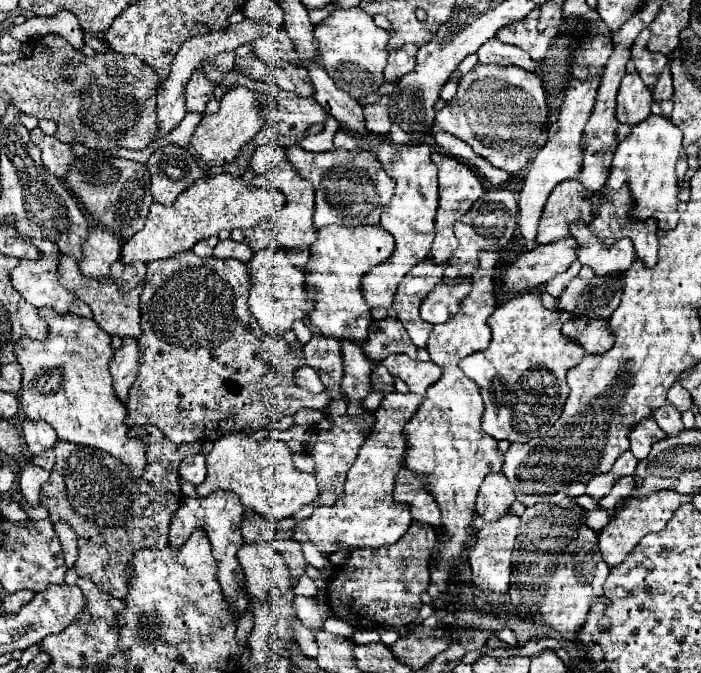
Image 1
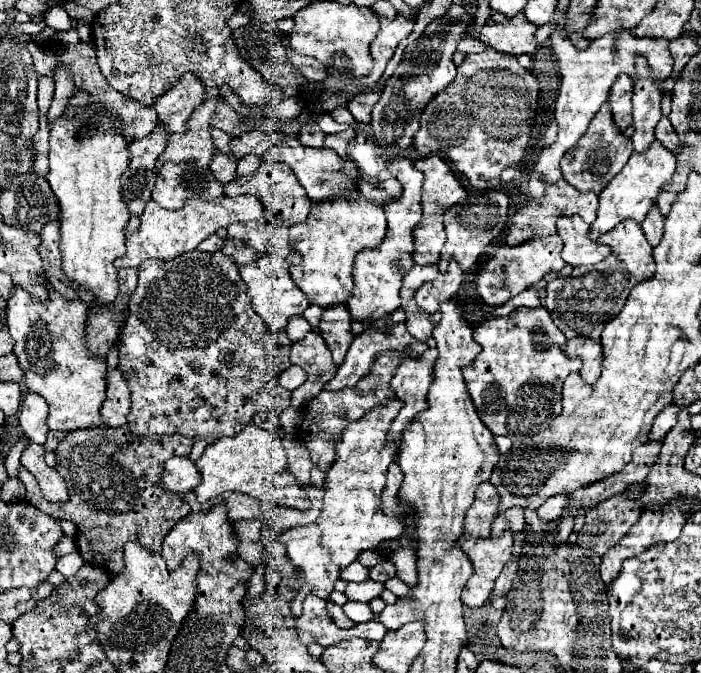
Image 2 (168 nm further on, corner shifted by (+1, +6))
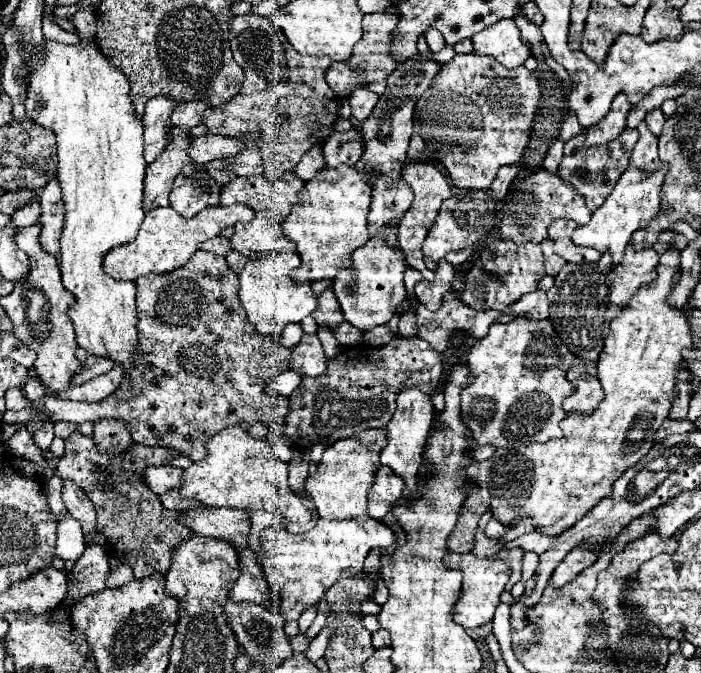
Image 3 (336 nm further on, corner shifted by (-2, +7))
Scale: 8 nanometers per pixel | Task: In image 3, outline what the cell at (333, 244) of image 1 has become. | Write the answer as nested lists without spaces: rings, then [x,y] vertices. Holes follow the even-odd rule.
[[[322,167],[316,177],[304,185],[300,199],[302,205],[294,205],[284,219],[284,233],[296,243],[296,251],[302,259],[302,265],[292,271],[292,279],[298,283],[312,283],[324,277],[336,277],[350,267],[352,253],[370,239],[366,217],[370,211],[372,189],[354,167]]]

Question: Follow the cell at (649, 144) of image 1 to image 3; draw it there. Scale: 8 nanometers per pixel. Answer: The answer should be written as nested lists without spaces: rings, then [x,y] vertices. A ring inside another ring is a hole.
[[[662,165],[654,175],[646,177],[646,175],[642,175],[642,171],[634,171],[632,167],[628,167],[622,173],[620,181],[616,183],[614,191],[610,193],[610,197],[606,199],[606,203],[592,213],[590,223],[576,227],[576,231],[572,235],[572,241],[576,245],[582,245],[582,247],[592,247],[600,253],[608,251],[612,255],[612,261],[618,265],[622,255],[624,255],[626,245],[630,243],[632,233],[638,231],[638,229],[648,227],[650,221],[658,215],[660,187],[662,187],[666,171],[668,171],[668,165]]]

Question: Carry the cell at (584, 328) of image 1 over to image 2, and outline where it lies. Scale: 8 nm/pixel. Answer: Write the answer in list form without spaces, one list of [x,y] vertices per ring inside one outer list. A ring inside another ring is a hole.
[[[575,336],[567,340],[565,354],[569,358],[579,356],[583,360],[581,376],[587,384],[593,384],[599,378],[601,362],[603,362],[603,344],[599,340],[593,340],[589,336]]]

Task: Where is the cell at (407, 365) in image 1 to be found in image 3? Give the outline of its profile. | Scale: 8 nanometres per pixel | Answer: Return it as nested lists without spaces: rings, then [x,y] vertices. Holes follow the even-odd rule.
[[[406,389],[398,395],[398,409],[390,423],[386,425],[388,429],[388,445],[380,453],[380,463],[392,467],[392,471],[404,479],[404,501],[410,501],[416,497],[416,487],[418,487],[418,473],[424,463],[424,449],[426,449],[426,437],[432,429],[436,411],[432,407],[432,401],[428,395],[422,395],[418,389]]]

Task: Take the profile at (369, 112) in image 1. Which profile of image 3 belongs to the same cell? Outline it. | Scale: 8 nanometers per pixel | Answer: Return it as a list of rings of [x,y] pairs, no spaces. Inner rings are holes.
[[[358,87],[358,91],[354,91],[354,95],[348,99],[350,107],[352,107],[352,115],[358,119],[358,121],[364,121],[370,111],[374,109],[374,105],[378,103],[378,95],[368,91],[366,87]]]

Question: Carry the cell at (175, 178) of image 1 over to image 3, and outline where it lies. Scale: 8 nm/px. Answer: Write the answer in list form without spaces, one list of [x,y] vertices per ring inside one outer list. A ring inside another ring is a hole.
[[[202,169],[192,173],[190,177],[178,175],[174,179],[174,187],[170,191],[170,205],[190,219],[204,207],[218,205],[218,195],[220,195],[218,185]]]

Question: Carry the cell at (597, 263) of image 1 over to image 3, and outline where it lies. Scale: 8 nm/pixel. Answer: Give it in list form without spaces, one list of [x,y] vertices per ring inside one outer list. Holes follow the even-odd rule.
[[[554,219],[548,227],[548,237],[554,241],[554,253],[572,263],[596,263],[602,255],[594,249],[578,247],[572,243],[572,231],[576,229],[576,221],[572,219]]]

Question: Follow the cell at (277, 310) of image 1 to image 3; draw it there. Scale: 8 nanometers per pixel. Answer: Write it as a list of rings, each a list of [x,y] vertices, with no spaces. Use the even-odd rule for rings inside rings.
[[[264,259],[246,263],[244,269],[238,273],[238,277],[240,277],[238,299],[246,309],[248,321],[254,325],[254,329],[260,335],[276,337],[284,331],[286,325],[300,323],[316,307],[316,295],[312,293],[310,283],[294,283],[286,273],[280,273],[274,267],[268,269]]]

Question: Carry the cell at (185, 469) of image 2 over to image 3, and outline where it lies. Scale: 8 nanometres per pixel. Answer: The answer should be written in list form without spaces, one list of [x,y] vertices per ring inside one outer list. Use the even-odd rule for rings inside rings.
[[[172,465],[146,467],[144,473],[142,473],[144,483],[156,495],[162,495],[162,493],[166,493],[170,489],[178,489],[180,487],[180,477],[182,477],[182,469],[172,467]]]

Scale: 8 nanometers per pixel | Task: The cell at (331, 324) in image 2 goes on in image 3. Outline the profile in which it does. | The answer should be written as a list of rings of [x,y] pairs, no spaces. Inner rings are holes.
[[[330,287],[324,289],[320,295],[316,295],[316,301],[318,301],[318,307],[312,313],[312,317],[316,319],[318,325],[334,329],[336,325],[340,325],[344,321],[342,311],[338,307],[338,299],[336,299],[336,295],[334,295],[334,291]]]

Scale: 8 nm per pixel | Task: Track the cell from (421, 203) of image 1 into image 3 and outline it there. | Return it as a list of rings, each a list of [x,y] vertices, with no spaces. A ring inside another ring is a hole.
[[[382,235],[372,237],[358,251],[354,251],[352,267],[342,271],[332,285],[344,319],[360,331],[370,331],[378,325],[386,325],[394,315],[394,307],[398,307],[398,303],[406,299],[406,289],[402,281],[406,267],[408,265],[402,257],[402,251],[388,249]]]

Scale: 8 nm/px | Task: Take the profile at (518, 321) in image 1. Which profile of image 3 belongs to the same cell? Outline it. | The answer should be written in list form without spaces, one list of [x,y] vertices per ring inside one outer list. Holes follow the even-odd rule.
[[[516,317],[506,325],[494,323],[488,335],[470,349],[466,365],[475,382],[461,391],[461,417],[478,445],[516,449],[528,443],[546,443],[548,439],[562,435],[558,427],[558,423],[566,417],[562,401],[572,395],[574,389],[566,379],[566,373],[572,367],[572,353],[562,339],[558,339],[550,321],[530,323],[528,319]]]

